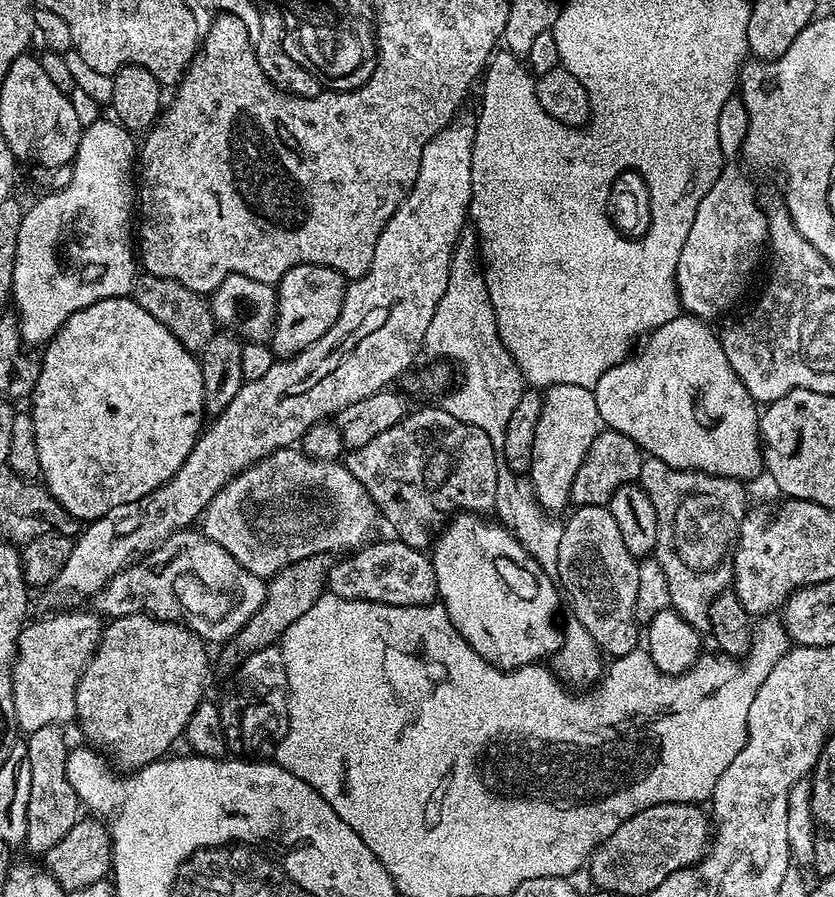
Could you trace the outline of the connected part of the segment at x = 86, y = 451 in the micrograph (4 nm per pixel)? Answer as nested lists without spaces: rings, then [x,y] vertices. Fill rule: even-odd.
[[[115,296],[109,300],[99,300],[66,318],[66,322],[56,335],[48,341],[40,360],[37,384],[30,395],[30,415],[34,422],[34,438],[38,442],[38,462],[40,476],[48,493],[58,501],[78,522],[91,522],[102,518],[110,510],[126,502],[138,502],[158,486],[162,486],[186,462],[190,450],[194,450],[196,439],[206,424],[204,415],[204,391],[202,390],[202,370],[199,359],[170,334],[170,330],[158,318],[146,314],[142,306],[128,296]]]

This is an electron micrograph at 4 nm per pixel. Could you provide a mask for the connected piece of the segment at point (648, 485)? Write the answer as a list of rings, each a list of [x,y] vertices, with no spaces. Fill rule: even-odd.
[[[645,459],[638,481],[646,490],[650,502],[654,502],[654,514],[658,518],[658,538],[654,559],[666,574],[670,590],[670,608],[696,628],[700,634],[710,629],[710,604],[718,594],[729,591],[736,557],[736,543],[740,537],[740,521],[750,507],[745,481],[729,476],[711,476],[705,472],[691,472],[666,466],[666,462]]]

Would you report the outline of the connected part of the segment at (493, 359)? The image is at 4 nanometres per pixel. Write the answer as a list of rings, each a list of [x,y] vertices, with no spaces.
[[[461,235],[456,243],[448,285],[438,302],[434,318],[430,318],[424,348],[432,356],[461,364],[460,372],[464,377],[460,380],[460,388],[454,389],[442,401],[444,411],[458,418],[458,422],[486,430],[486,438],[492,440],[493,447],[503,449],[510,414],[514,414],[514,406],[518,406],[526,391],[526,381],[506,346],[502,346],[502,338],[496,329],[494,306],[490,306],[475,235]]]

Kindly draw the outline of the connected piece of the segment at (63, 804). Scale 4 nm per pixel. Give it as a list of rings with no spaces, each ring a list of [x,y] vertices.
[[[59,724],[42,726],[42,730],[27,733],[30,758],[30,806],[26,810],[26,838],[24,844],[32,852],[49,852],[81,819],[82,805],[74,786],[68,781],[68,753],[70,743],[64,737],[65,729]]]

